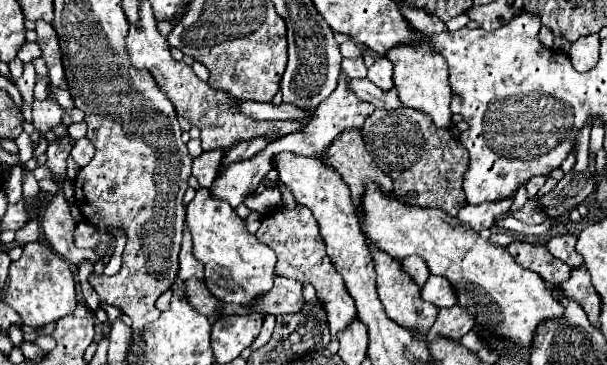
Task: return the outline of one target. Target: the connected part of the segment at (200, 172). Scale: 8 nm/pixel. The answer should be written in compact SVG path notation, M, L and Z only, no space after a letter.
M213 150L213 152L203 152L193 160L193 176L203 188L209 188L213 180L217 178L217 168L221 166L221 156L223 150Z

